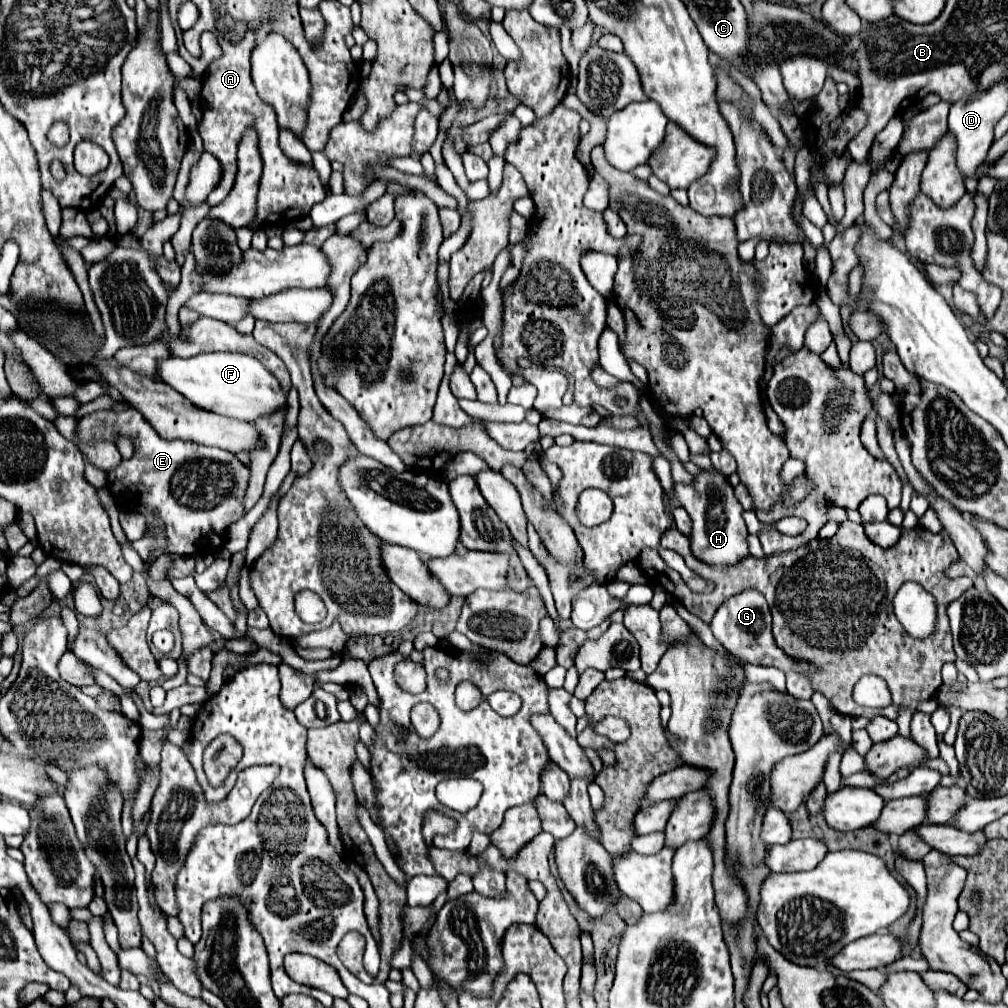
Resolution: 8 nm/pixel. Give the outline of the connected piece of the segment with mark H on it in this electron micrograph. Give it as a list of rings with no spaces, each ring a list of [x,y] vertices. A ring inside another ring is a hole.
[[[703,470],[695,474],[691,484],[677,484],[675,496],[683,504],[683,508],[689,512],[693,520],[693,532],[691,532],[691,550],[693,554],[713,566],[729,566],[737,564],[741,558],[749,556],[747,548],[747,526],[741,518],[743,506],[733,494],[733,486],[729,484],[727,476],[713,470]]]

